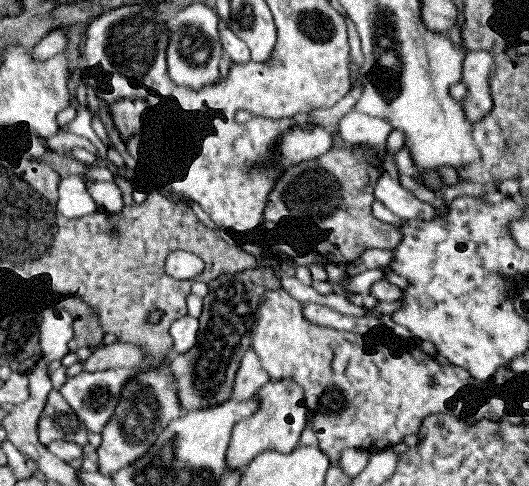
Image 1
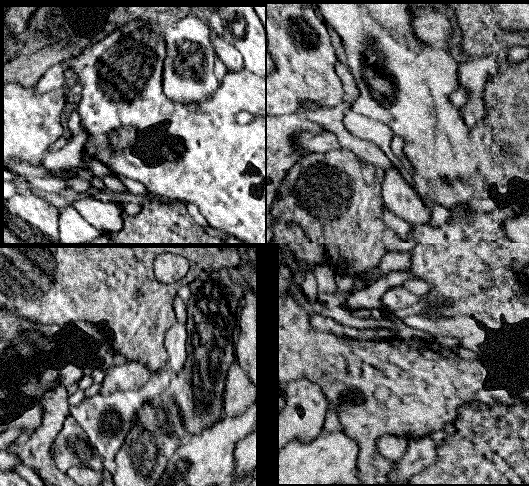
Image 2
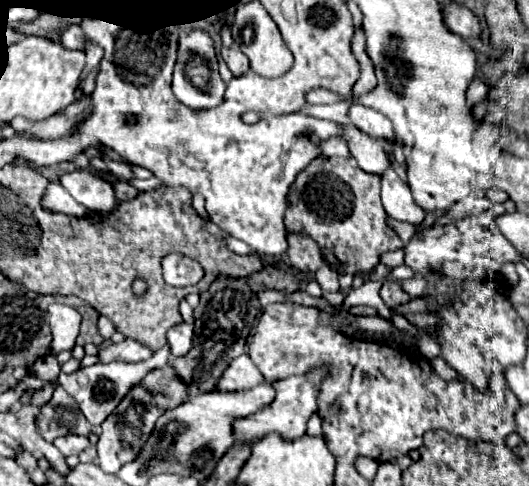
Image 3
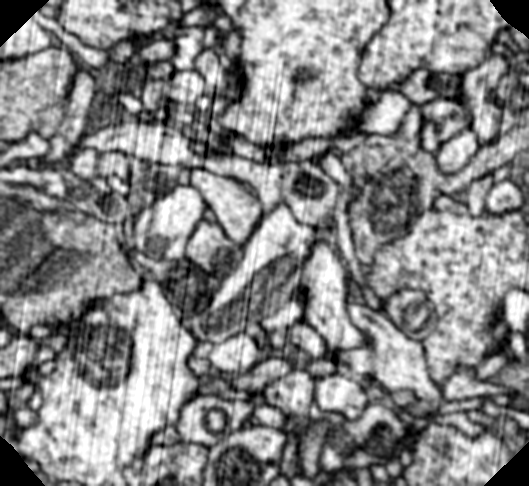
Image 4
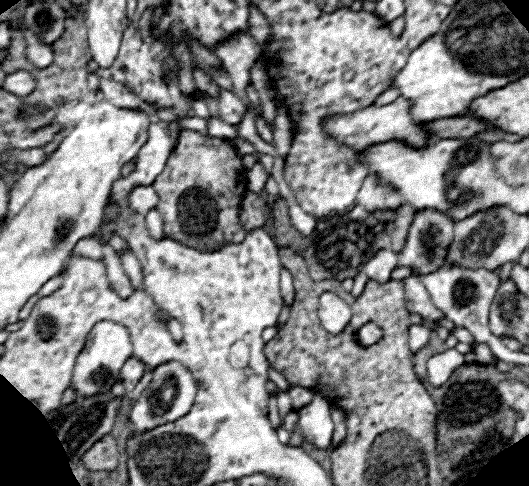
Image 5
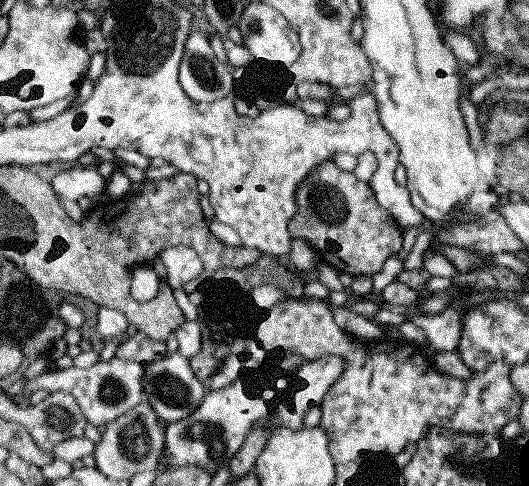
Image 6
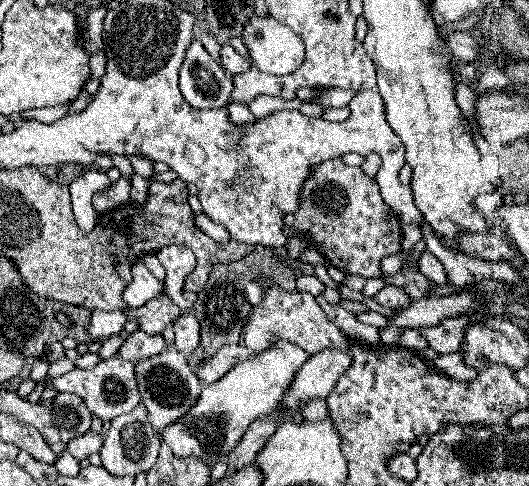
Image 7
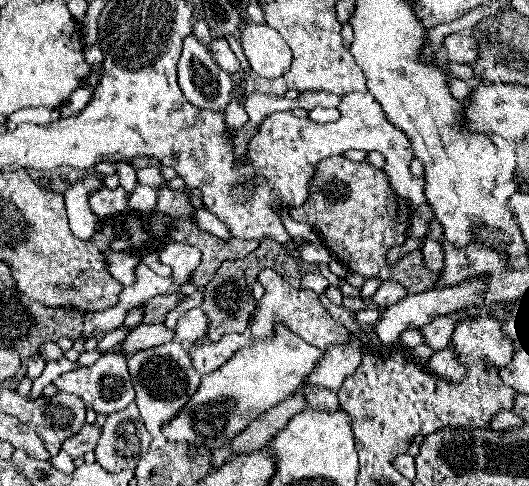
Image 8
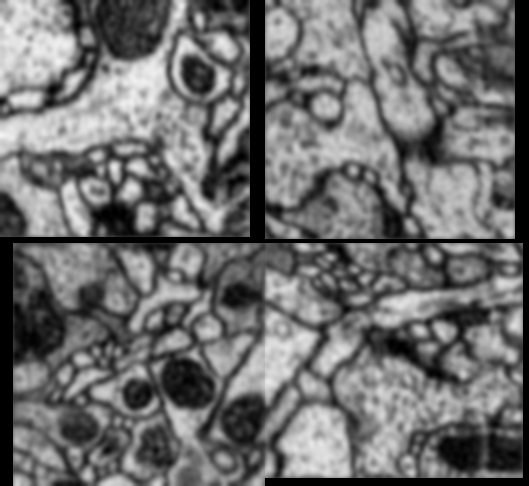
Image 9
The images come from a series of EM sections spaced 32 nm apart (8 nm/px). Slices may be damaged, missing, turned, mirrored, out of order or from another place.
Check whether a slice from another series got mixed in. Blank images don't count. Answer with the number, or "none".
4

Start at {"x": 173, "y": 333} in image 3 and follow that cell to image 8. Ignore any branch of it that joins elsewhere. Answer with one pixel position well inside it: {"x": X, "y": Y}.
{"x": 192, "y": 326}

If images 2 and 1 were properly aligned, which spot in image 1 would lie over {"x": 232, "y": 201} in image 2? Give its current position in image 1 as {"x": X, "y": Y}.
{"x": 230, "y": 202}

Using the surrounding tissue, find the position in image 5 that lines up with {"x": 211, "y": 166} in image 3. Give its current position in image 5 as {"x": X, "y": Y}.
{"x": 236, "y": 340}

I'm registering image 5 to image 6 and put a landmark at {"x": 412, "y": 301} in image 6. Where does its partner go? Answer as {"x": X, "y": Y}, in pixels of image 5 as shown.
{"x": 231, "y": 91}

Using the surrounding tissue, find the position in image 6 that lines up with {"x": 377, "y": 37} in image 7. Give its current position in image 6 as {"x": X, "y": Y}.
{"x": 376, "y": 34}

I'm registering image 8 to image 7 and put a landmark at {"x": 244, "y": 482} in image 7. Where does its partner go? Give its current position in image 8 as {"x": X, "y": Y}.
{"x": 246, "y": 473}

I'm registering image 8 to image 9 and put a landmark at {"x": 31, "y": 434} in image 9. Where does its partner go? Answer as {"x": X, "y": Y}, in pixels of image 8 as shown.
{"x": 8, "y": 420}

